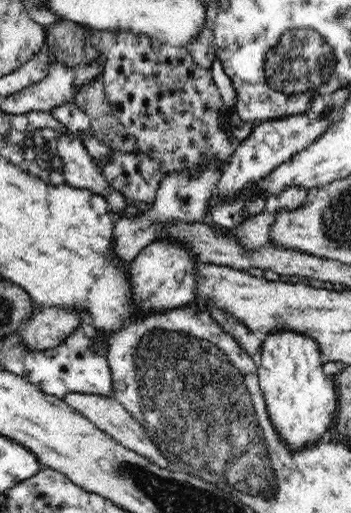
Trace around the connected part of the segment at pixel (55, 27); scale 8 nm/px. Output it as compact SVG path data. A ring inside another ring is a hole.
M62 19L45 30L45 46L60 64L83 64L82 26Z

